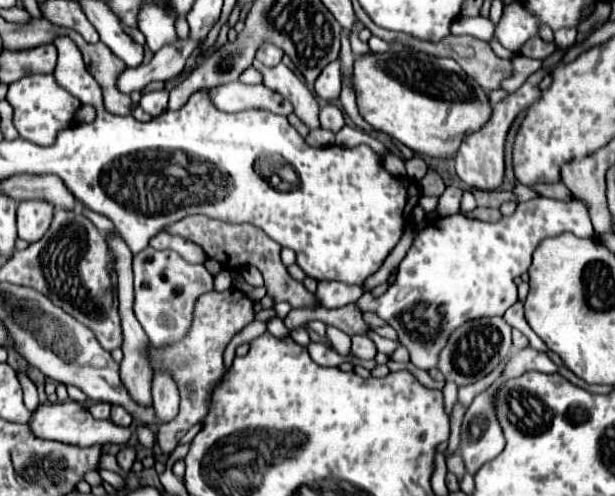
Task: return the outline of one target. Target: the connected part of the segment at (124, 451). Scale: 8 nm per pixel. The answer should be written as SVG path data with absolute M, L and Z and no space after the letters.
M124 446L124 448L120 448L120 452L118 452L118 466L124 470L124 472L130 472L130 468L132 468L132 464L134 464L134 458L136 458L136 452L134 452L134 448L128 448L128 446Z

